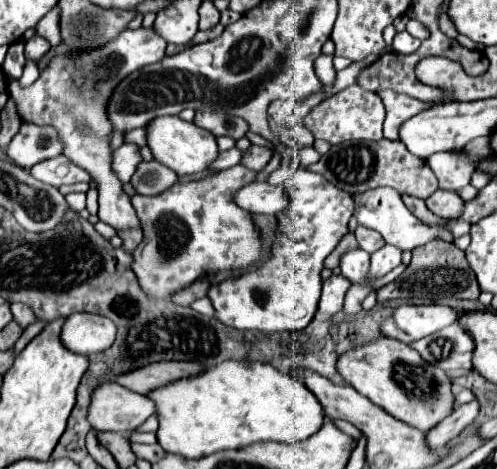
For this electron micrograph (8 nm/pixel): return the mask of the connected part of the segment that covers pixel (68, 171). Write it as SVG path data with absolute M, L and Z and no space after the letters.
M56 156L52 160L44 160L36 164L30 168L30 174L52 186L62 186L64 184L62 180L68 180L68 178L90 178L86 170L70 164L66 156Z

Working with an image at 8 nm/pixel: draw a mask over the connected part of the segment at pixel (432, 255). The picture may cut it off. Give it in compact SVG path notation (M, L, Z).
M432 240L430 244L424 244L420 248L412 250L412 262L404 270L404 274L394 280L392 284L386 284L384 288L376 290L378 304L394 298L420 298L428 302L438 302L444 298L466 298L466 300L478 300L480 288L476 284L476 276L472 268L466 262L464 250L460 250L454 242L442 242L442 240Z

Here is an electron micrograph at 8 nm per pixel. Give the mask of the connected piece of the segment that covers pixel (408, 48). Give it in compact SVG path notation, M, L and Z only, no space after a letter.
M406 30L398 32L394 36L394 44L392 44L394 52L400 52L400 54L412 54L414 50L418 50L418 46L420 46L420 40L416 40L414 36L410 36Z

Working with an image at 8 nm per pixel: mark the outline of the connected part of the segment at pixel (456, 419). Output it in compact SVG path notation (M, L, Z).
M478 400L462 404L448 418L444 418L436 428L432 428L430 432L426 432L428 444L432 448L444 448L444 444L448 444L450 440L458 438L460 432L466 426L470 426L476 416L478 416Z

